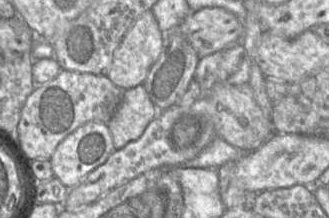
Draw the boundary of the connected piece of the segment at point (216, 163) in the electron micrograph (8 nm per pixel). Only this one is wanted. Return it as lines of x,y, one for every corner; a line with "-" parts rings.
216,137
198,156
177,167
218,169
228,162
236,162
243,154
222,138

